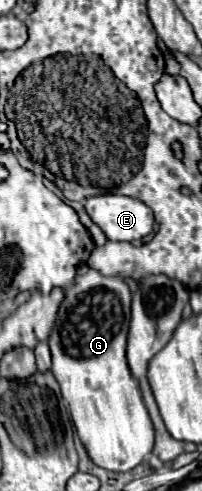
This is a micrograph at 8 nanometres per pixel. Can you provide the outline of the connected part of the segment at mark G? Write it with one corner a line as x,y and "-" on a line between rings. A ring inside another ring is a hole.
88,270
86,274
76,276
74,284
66,288
66,298
60,304
58,318
56,318
56,324
54,324
54,330
50,334
50,342
48,342
50,344
50,350
52,350
52,374
58,380
60,390
62,390
62,396
64,396
68,408
70,408
70,414
72,414
72,420
74,420
74,426
76,426
76,432
78,432
78,436
80,436
80,440
82,440
82,444
84,444
90,460
96,466
106,468
110,472
128,472
128,470
136,468
148,456
148,452
152,452
152,448
154,448
154,426
152,426
152,420
150,420
148,410
144,406
138,380
132,376
132,372
128,368
128,362
126,362
126,334
128,334
128,322
130,322
130,298
132,298
132,294
130,294
126,282
120,276
104,276
98,270

